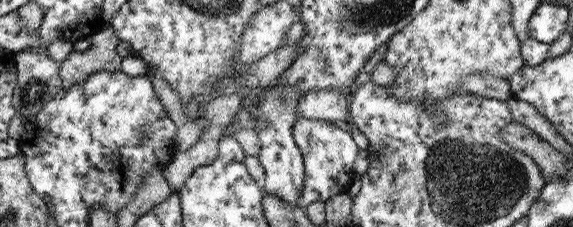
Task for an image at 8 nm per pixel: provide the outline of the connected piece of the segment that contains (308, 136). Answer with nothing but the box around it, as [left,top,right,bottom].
[292,117,361,208]

